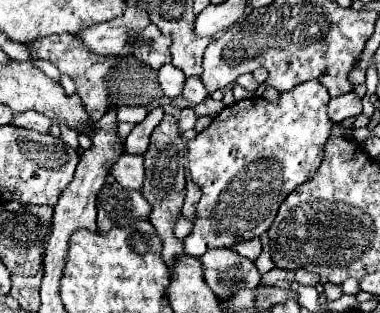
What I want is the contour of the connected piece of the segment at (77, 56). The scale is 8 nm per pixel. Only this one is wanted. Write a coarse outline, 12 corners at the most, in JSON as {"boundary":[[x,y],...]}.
{"boundary":[[74,35],[28,45],[76,83],[92,119],[104,117],[116,57],[90,53]]}

